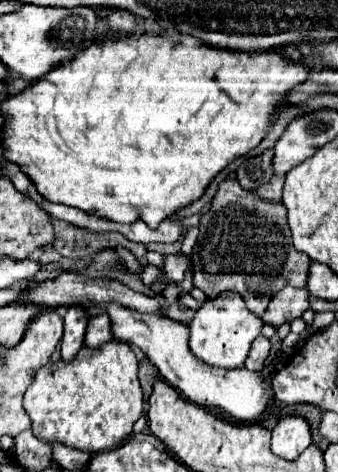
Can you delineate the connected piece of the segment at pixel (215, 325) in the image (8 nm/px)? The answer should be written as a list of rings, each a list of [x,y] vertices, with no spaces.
[[[226,291],[214,299],[208,299],[196,311],[194,319],[190,321],[190,349],[200,361],[212,367],[240,369],[244,367],[252,341],[260,335],[262,325],[264,321],[246,309],[244,299],[238,293]]]

